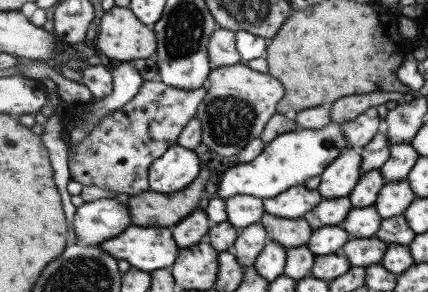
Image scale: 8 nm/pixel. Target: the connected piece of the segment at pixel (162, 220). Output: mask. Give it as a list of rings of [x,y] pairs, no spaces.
[[[204,164],[195,181],[181,191],[165,194],[149,190],[124,197],[132,225],[171,228],[199,207],[209,177],[211,172]]]

